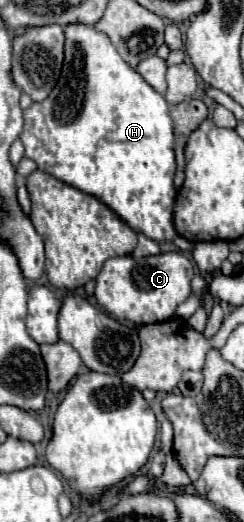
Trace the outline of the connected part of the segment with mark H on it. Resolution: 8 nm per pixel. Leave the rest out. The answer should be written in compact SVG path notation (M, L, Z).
M72 23L64 27L64 35L64 65L56 87L44 101L32 103L32 107L24 111L24 129L20 139L26 157L36 161L40 171L44 169L52 177L108 203L108 207L112 207L134 231L156 241L174 239L172 207L176 197L176 161L172 119L164 95L154 91L142 75L118 55L108 35L94 29L94 25Z

